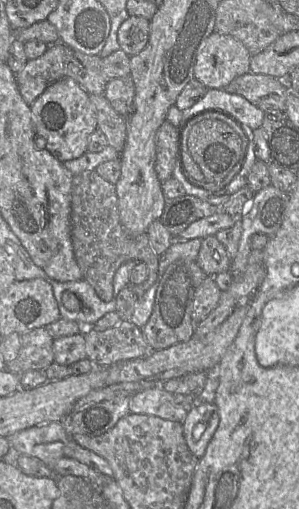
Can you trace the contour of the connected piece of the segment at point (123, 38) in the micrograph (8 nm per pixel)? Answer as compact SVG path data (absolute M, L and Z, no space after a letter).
M129 16L119 27L118 43L127 55L134 56L146 46L150 33L150 21L140 16Z

